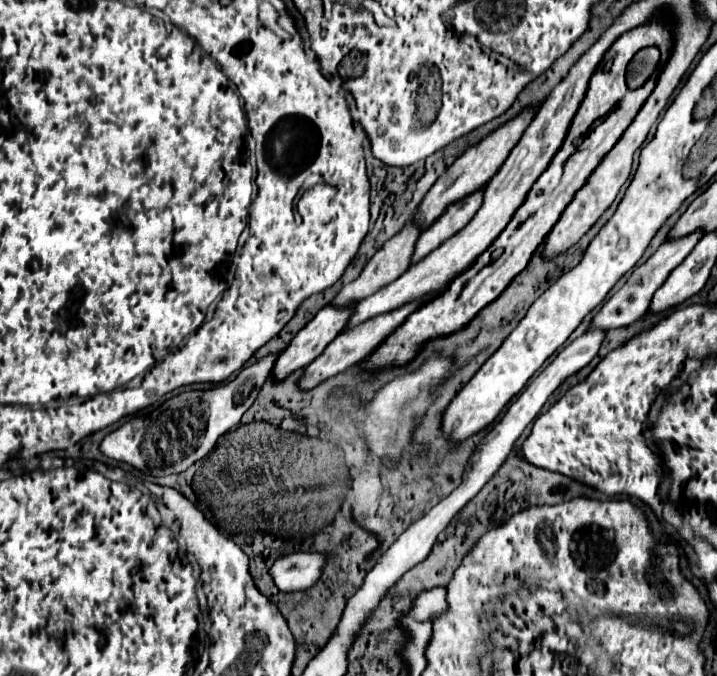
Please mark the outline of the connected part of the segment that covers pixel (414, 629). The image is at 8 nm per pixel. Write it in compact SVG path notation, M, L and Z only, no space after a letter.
M436 587L430 591L424 591L414 609L404 617L404 627L410 631L410 643L408 645L428 645L432 639L432 617L442 615L448 611L446 601L446 587Z

